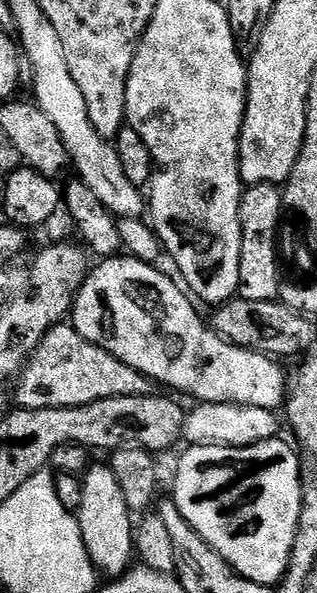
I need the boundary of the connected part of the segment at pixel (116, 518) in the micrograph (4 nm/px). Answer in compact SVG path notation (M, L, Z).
M108 463L96 464L84 473L80 481L81 509L76 509L75 515L81 527L85 549L98 573L121 574L130 567L129 559L135 556L135 520L132 520L131 509L123 498L123 490L119 490L112 467Z

